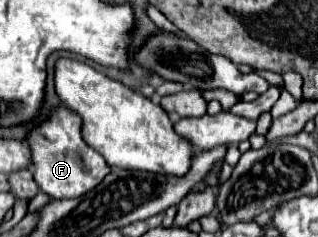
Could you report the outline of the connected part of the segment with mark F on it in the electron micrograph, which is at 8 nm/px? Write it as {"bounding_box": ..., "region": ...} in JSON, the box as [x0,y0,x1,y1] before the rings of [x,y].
{"bounding_box":[29,107,111,199],"region":[[[59,107],[49,121],[29,133],[29,145],[33,151],[33,177],[39,183],[41,191],[51,199],[71,199],[81,197],[87,191],[95,189],[105,175],[111,171],[101,153],[83,141],[81,135],[81,117],[71,113],[67,107]]]}

